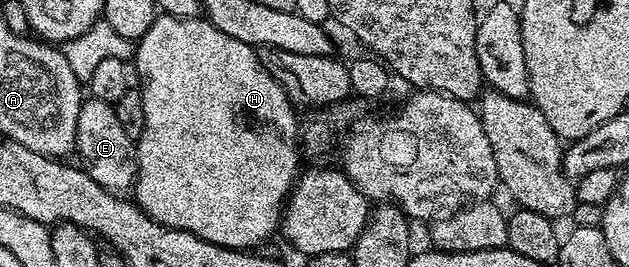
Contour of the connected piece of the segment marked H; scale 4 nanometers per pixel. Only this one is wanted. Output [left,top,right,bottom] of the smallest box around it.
[134,16,302,250]

